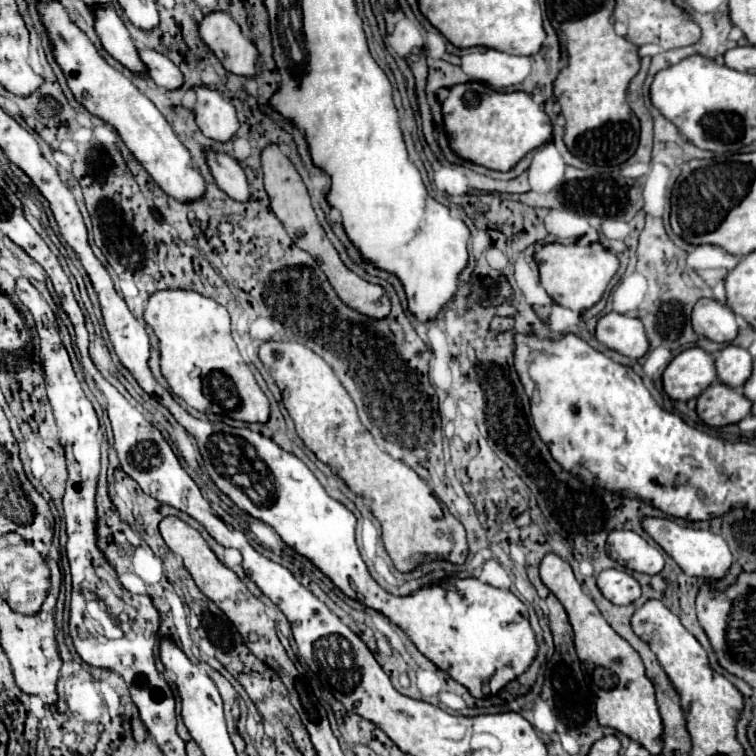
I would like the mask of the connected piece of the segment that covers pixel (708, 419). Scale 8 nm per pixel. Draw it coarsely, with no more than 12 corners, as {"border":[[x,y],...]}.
{"border":[[714,381],[700,393],[696,413],[724,427],[750,413],[740,391]]}

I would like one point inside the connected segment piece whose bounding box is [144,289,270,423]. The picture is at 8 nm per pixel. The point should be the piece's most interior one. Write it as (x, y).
(200, 361)

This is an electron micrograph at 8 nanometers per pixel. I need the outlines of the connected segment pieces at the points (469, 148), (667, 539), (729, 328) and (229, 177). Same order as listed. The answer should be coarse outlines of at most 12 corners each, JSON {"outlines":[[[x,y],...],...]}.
{"outlines":[[[484,83],[448,89],[450,149],[512,169],[552,137],[522,91]],[[672,519],[646,533],[690,577],[722,579],[734,563],[726,541]],[[714,299],[692,311],[696,335],[730,343],[738,335],[734,313]],[[206,149],[216,185],[236,201],[250,199],[240,163]]]}

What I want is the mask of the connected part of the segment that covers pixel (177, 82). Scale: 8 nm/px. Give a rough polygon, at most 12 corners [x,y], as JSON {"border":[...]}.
{"border":[[138,49],[158,87],[184,83],[178,67],[154,49]]}

